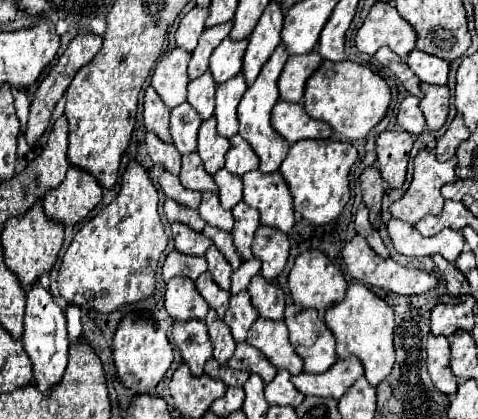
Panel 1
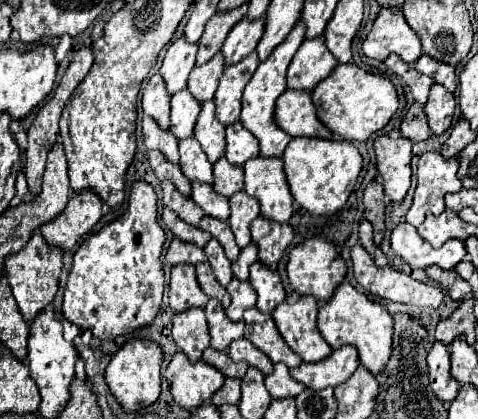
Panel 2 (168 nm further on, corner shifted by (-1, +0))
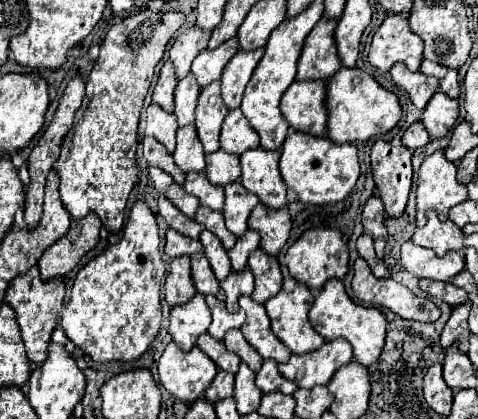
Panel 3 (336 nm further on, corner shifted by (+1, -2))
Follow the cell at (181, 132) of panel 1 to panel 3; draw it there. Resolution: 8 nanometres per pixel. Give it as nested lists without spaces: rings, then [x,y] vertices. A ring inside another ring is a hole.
[[[189,73],[185,79],[181,79],[177,83],[177,89],[175,89],[175,115],[177,115],[179,127],[183,127],[185,123],[195,121],[195,105],[197,105],[199,91],[201,91],[201,87],[197,87],[197,79],[193,79],[193,73]]]

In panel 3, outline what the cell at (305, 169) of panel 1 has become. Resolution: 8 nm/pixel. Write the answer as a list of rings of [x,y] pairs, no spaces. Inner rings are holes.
[[[293,131],[287,135],[281,147],[281,175],[287,187],[291,187],[299,201],[311,205],[337,203],[349,195],[359,177],[357,147],[351,143],[337,145],[329,137],[315,137],[309,133]]]

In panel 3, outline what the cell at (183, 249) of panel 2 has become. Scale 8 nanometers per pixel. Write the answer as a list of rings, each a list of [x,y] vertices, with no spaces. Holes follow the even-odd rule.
[[[167,229],[167,243],[165,243],[165,253],[169,257],[181,257],[181,255],[193,255],[193,253],[199,253],[203,251],[201,243],[197,239],[189,239],[189,237],[183,237],[181,233],[173,231],[173,229]]]

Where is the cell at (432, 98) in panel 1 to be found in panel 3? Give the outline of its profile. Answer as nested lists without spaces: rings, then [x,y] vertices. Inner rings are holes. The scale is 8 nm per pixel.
[[[435,93],[423,111],[421,123],[433,139],[445,137],[459,117],[459,103],[445,93]]]

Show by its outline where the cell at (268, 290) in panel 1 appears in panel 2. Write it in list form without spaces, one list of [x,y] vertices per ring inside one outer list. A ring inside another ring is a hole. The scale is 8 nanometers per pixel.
[[[259,261],[251,265],[249,283],[257,291],[257,309],[265,315],[271,315],[275,307],[285,301],[285,289],[281,285],[279,273]]]

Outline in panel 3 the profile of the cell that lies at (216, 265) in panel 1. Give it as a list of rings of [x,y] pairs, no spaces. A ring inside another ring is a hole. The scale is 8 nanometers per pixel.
[[[207,229],[199,235],[199,241],[201,241],[203,247],[205,247],[205,255],[207,255],[207,259],[209,259],[209,265],[211,265],[211,269],[213,269],[215,277],[217,277],[219,281],[223,281],[223,279],[231,273],[231,263],[229,263],[227,251],[223,249],[221,241],[219,241],[211,231],[207,231]]]

